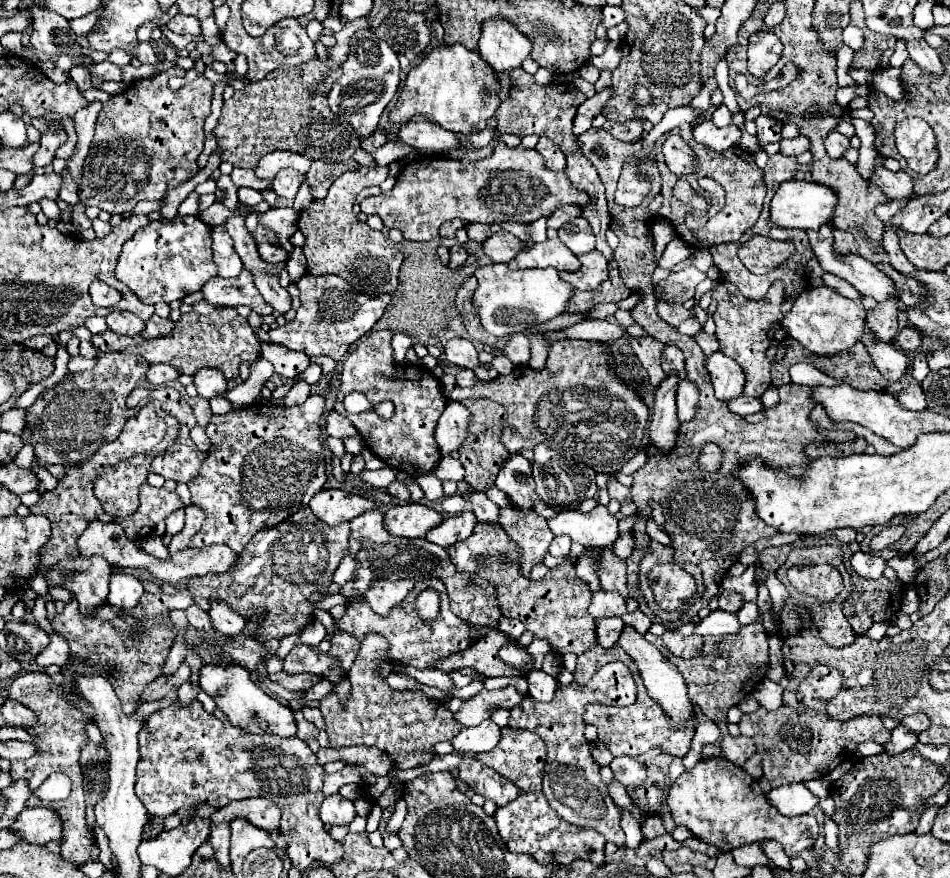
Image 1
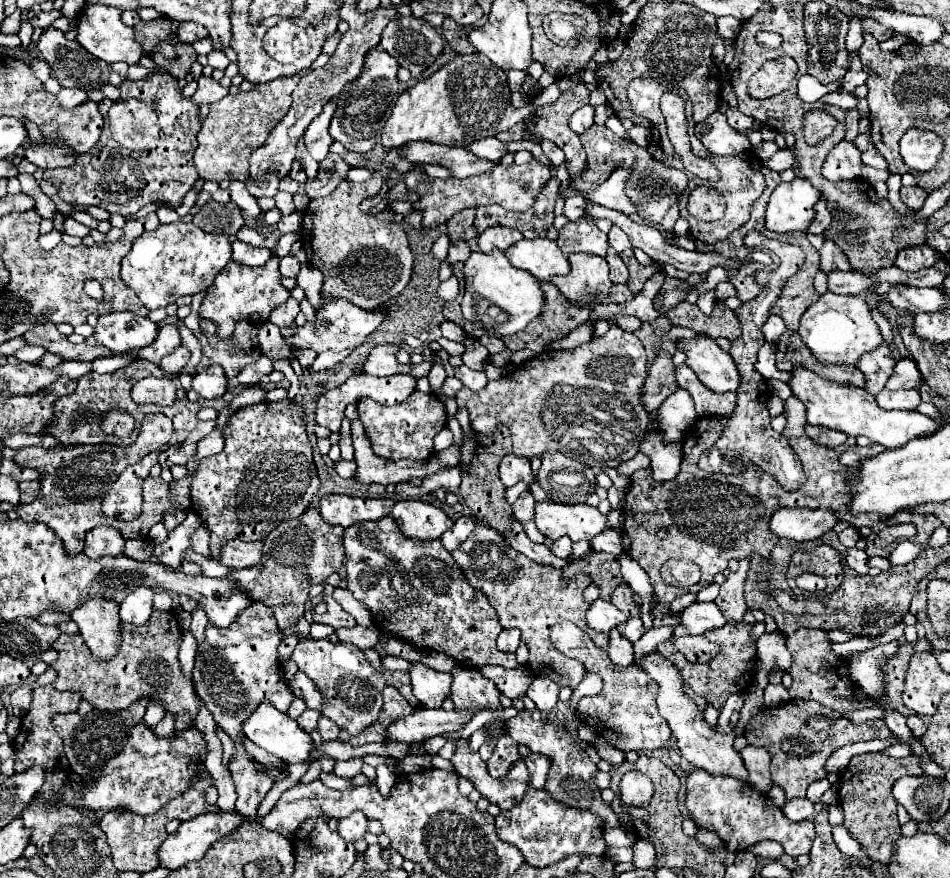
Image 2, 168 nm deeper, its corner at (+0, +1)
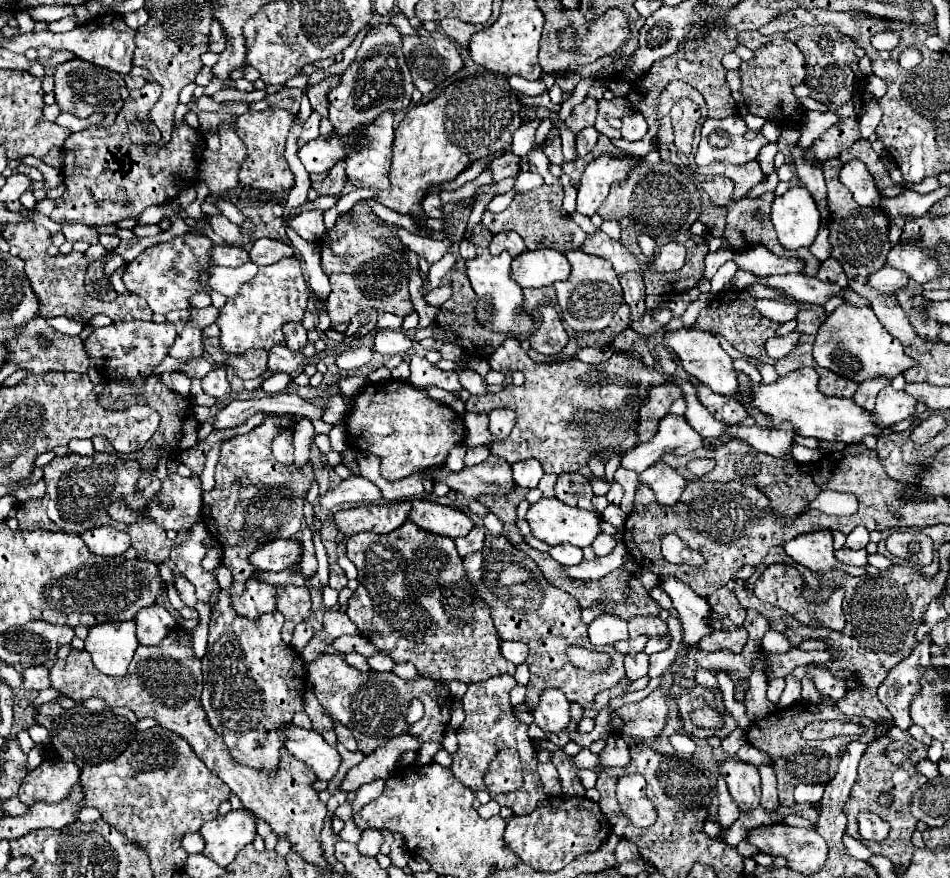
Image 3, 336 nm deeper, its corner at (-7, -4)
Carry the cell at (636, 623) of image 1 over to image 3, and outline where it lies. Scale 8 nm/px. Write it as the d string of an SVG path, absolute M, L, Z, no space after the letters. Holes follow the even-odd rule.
M639 636L639 638L635 638L635 640L625 640L625 642L617 642L615 644L615 650L619 652L619 654L629 654L629 656L635 656L635 654L639 654L643 648L645 648L645 642L647 642L649 638L647 636Z

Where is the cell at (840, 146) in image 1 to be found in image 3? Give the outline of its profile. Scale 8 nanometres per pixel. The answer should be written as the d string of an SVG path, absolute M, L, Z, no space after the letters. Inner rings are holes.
M851 160L851 162L843 164L841 174L839 174L839 180L851 190L853 200L855 200L859 206L879 208L881 196L879 196L879 192L877 192L877 188L875 188L873 176L869 174L869 170L865 168L863 162Z

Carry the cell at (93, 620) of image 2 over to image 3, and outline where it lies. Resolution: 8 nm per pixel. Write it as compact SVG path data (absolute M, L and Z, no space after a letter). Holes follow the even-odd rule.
M135 622L97 624L85 640L85 650L91 654L93 664L107 676L125 676L137 646Z

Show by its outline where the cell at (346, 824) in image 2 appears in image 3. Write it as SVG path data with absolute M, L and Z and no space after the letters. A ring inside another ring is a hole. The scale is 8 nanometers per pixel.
M365 830L361 836L361 842L357 844L359 852L365 856L377 856L383 846L383 834L379 830Z

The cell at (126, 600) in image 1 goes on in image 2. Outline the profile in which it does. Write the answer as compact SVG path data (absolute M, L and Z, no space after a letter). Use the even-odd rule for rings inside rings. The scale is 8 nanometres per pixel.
M136 587L120 603L120 619L132 625L144 625L152 613L152 595L154 595L152 589Z

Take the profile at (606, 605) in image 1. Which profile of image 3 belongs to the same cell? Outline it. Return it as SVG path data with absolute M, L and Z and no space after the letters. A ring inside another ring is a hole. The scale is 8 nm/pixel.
M601 614L589 624L589 642L593 646L605 646L613 644L617 640L627 640L627 622L623 622L617 616Z

